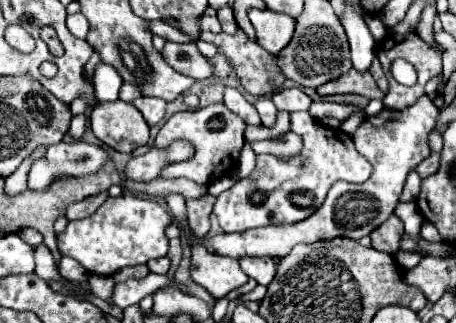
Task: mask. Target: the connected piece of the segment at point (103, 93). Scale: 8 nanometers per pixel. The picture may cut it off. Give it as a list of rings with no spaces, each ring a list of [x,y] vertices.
[[[100,62],[94,72],[94,86],[96,86],[96,98],[98,102],[116,101],[123,84],[122,76],[112,68],[110,64]]]

